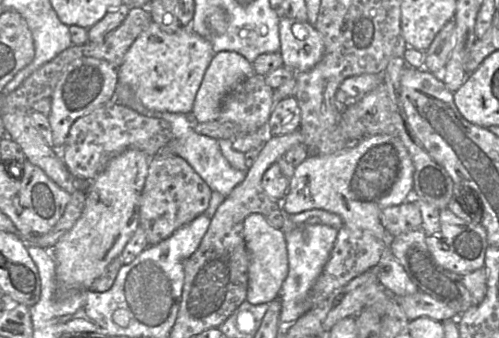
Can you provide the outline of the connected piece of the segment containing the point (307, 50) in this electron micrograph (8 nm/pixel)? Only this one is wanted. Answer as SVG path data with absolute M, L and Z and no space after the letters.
M281 17L279 36L284 66L296 74L310 70L321 60L324 41L310 23Z

